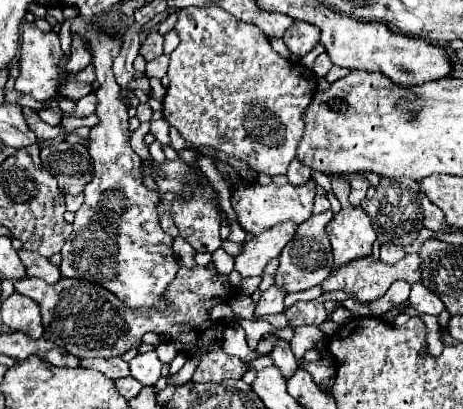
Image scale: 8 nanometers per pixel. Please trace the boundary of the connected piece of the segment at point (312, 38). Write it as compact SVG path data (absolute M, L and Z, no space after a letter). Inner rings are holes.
M295 20L291 28L287 28L287 32L283 34L283 42L287 44L289 52L305 56L317 42L319 42L319 32L317 26Z

